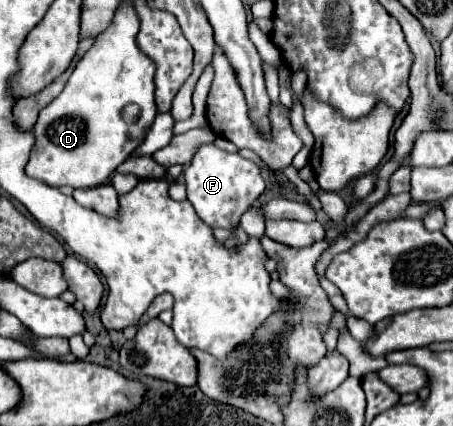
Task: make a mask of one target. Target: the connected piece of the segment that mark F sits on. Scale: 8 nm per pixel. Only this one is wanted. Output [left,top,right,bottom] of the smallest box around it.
[185,145,265,229]

